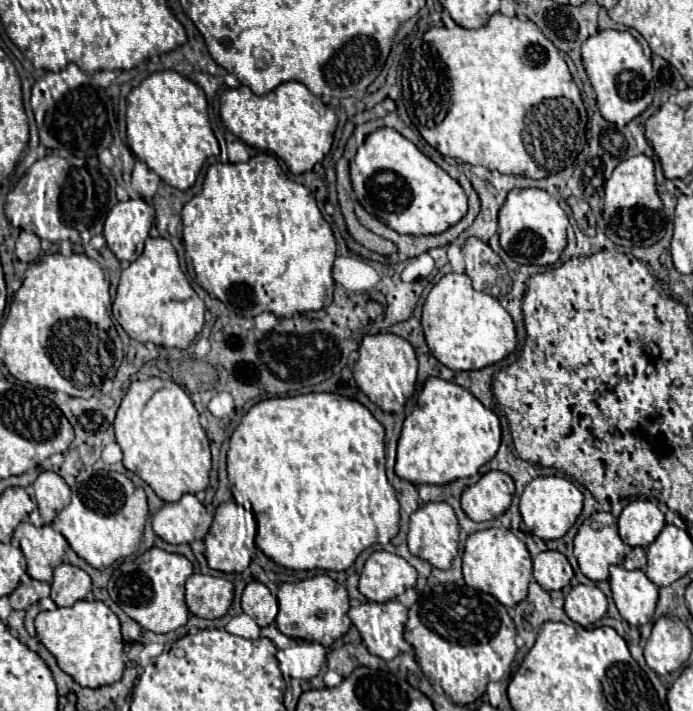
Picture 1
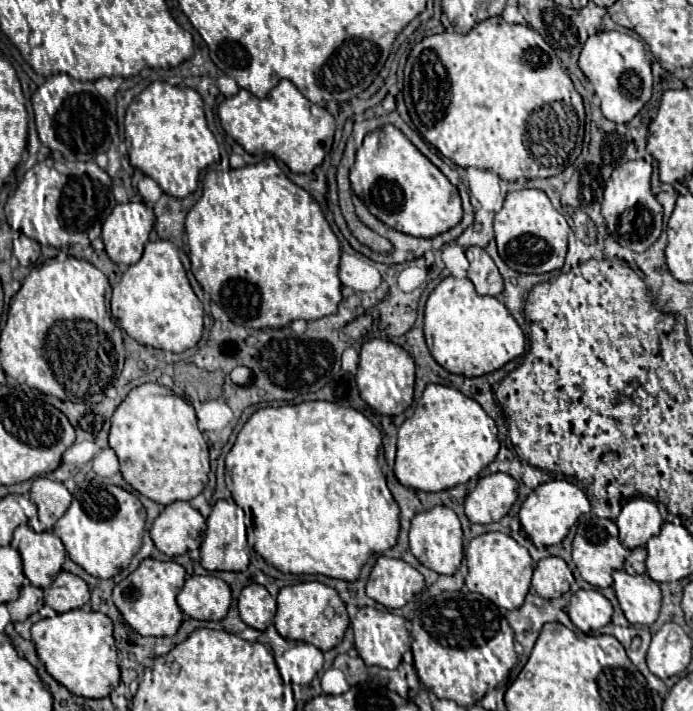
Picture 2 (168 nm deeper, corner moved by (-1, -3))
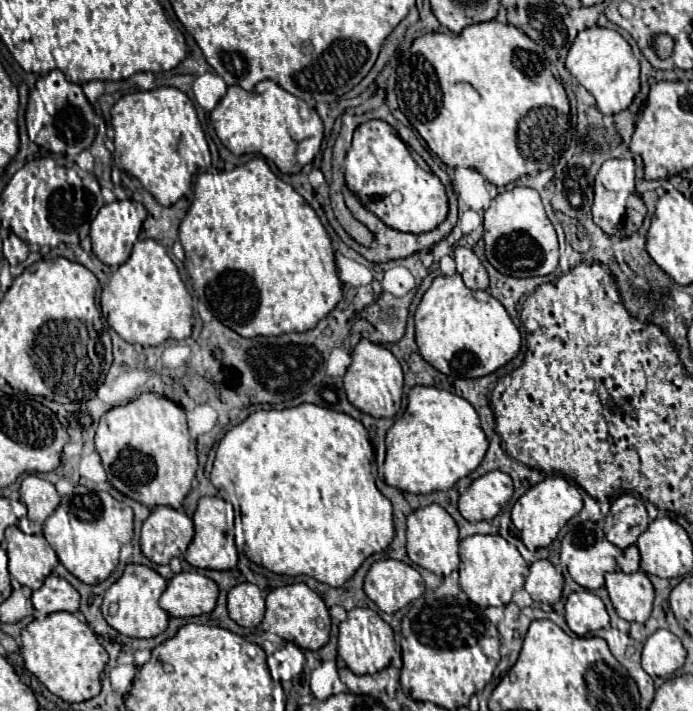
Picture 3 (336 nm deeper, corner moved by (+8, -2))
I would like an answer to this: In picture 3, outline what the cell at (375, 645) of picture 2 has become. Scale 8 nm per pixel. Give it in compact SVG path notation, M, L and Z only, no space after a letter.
M351 609L347 613L347 619L339 625L339 643L337 653L345 661L345 665L355 675L367 675L377 673L385 669L395 653L395 641L393 641L393 629L371 609Z

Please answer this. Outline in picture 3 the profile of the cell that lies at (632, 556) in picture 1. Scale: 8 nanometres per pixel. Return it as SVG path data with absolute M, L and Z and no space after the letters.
M635 545L623 549L623 555L619 557L619 567L625 573L633 573L639 571L639 549Z

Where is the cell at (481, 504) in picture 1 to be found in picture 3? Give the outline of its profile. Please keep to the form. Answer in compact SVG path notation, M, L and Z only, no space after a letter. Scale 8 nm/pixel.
M489 471L475 479L459 497L459 511L467 521L491 521L511 499L513 481L503 471Z

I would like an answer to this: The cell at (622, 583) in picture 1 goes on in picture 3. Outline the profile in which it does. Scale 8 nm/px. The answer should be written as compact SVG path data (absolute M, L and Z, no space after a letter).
M613 571L605 575L605 587L617 615L625 621L643 623L653 609L653 585L647 573Z

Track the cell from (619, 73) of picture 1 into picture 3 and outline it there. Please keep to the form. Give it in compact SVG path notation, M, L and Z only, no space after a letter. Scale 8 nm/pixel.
M589 27L579 31L565 59L567 71L583 85L595 99L603 115L615 115L627 109L639 91L639 61L635 59L629 43L611 29Z

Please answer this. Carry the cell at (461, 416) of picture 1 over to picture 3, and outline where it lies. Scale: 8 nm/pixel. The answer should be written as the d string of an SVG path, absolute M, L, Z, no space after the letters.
M417 385L411 389L407 401L409 403L403 417L397 419L393 427L387 431L387 457L383 465L383 481L403 493L433 493L451 489L459 479L467 477L471 471L479 467L489 447L479 423L479 415L475 413L469 401L437 387Z

